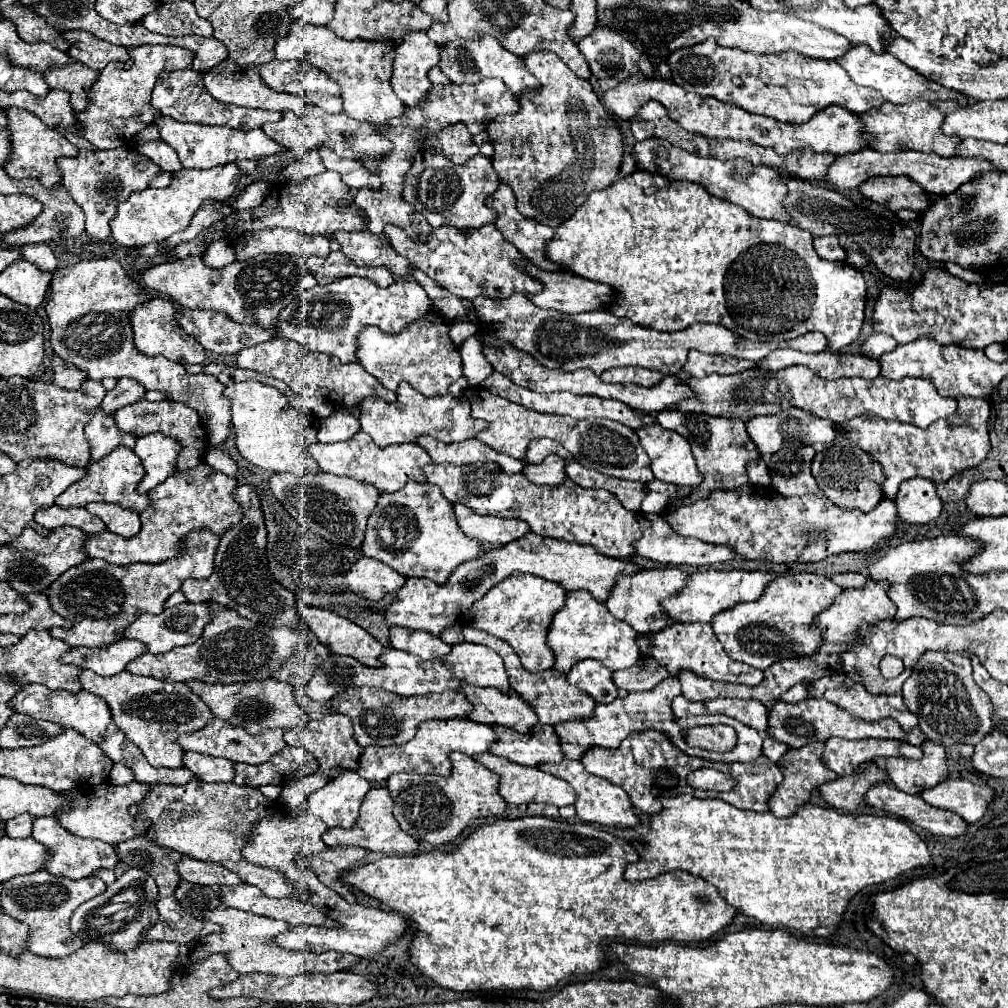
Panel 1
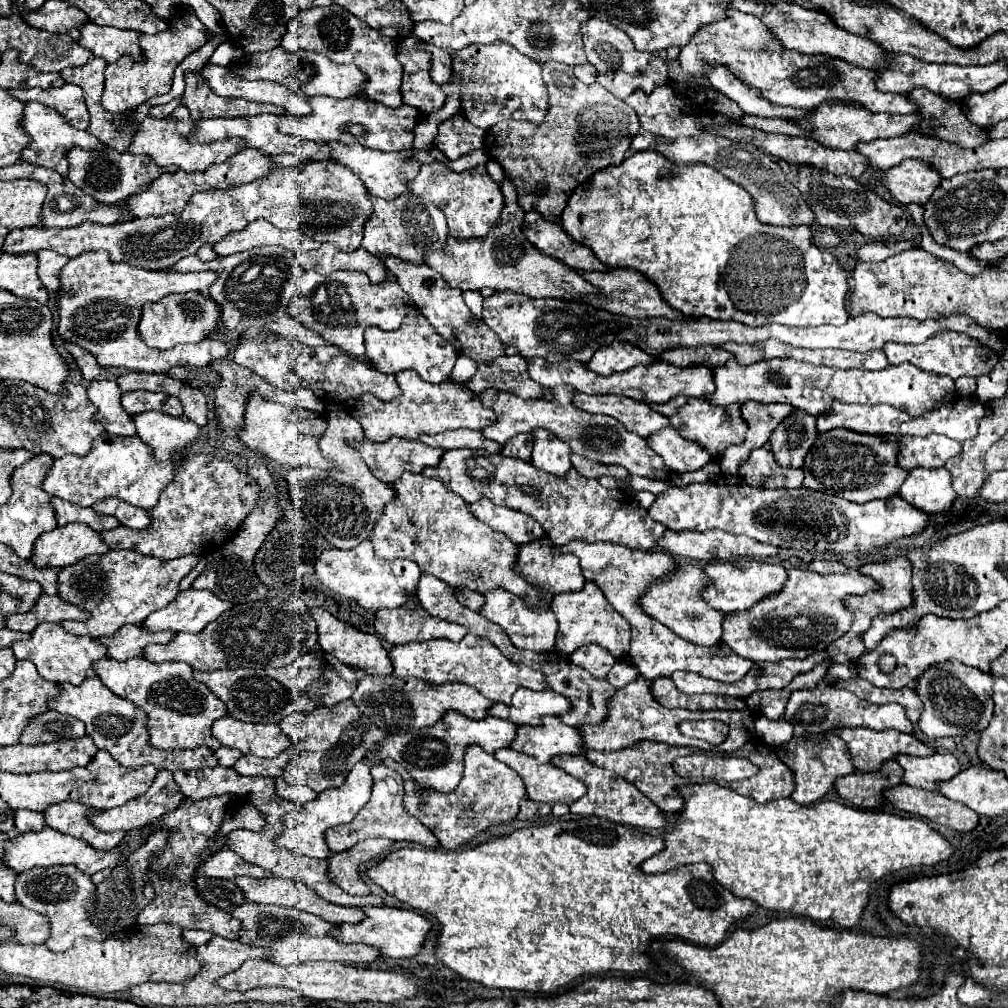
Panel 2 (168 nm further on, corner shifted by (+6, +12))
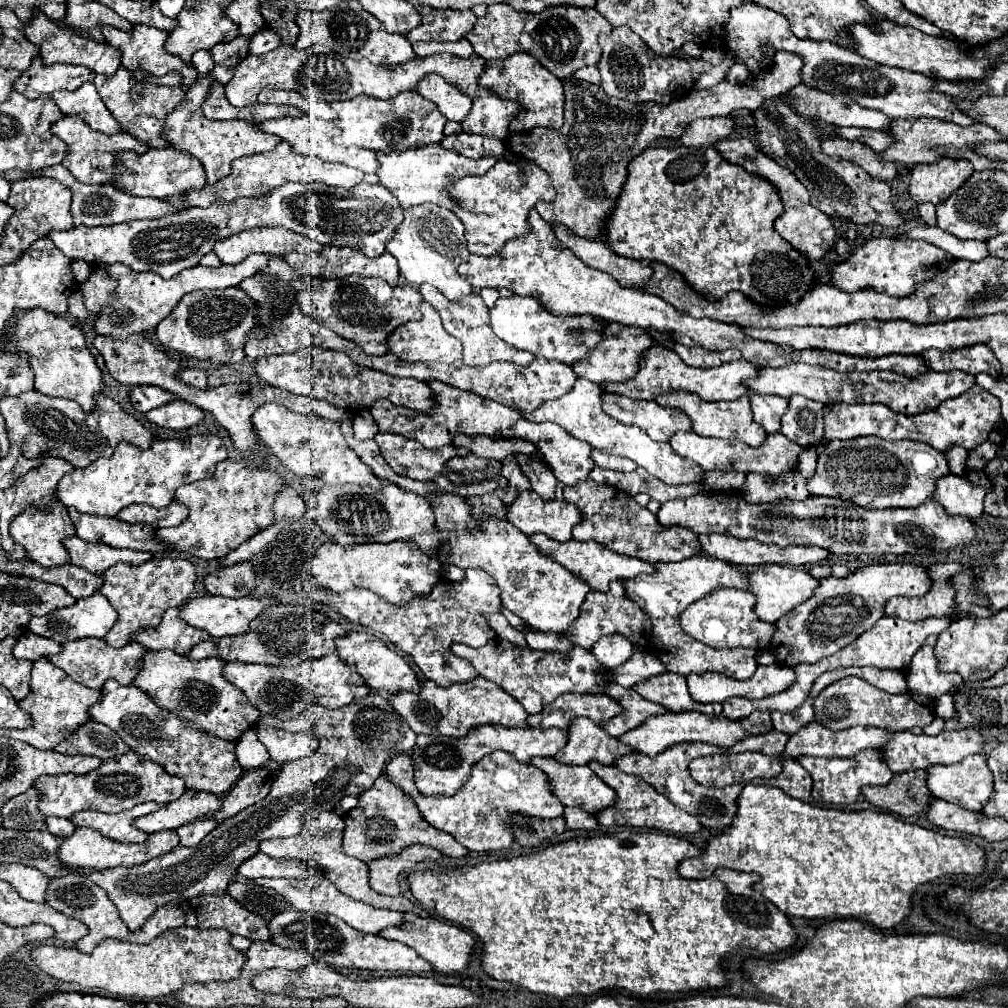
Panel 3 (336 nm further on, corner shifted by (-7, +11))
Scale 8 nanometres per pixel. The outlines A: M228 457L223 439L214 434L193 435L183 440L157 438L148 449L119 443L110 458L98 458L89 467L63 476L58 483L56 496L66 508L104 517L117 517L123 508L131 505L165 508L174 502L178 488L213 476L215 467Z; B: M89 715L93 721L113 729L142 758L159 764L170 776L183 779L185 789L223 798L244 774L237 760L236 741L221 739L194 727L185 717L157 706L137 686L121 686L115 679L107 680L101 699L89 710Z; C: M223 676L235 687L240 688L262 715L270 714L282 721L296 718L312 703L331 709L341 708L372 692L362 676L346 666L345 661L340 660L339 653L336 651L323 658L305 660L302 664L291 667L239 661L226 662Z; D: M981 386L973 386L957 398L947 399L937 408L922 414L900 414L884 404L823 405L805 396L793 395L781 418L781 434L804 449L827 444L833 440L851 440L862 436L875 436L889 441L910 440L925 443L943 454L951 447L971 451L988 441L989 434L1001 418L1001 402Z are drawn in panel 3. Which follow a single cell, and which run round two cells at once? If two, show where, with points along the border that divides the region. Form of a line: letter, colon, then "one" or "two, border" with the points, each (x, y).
A: one
B: one
C: one
D: two, border (824, 405), (822, 416), (823, 433), (818, 441), (819, 445)

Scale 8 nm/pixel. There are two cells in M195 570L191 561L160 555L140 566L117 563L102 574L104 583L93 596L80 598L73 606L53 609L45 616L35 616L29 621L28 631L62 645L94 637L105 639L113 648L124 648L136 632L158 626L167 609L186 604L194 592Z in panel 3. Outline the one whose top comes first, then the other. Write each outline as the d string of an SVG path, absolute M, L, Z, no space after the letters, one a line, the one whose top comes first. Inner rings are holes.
M160 555L145 561L140 566L117 563L108 568L102 574L104 583L98 591L117 610L118 619L114 628L111 628L107 637L104 638L105 643L113 648L124 648L132 641L132 636L136 635L136 632L158 626L167 609L184 606L194 592L195 570L196 568L191 561Z
M98 591L93 596L80 598L73 606L53 609L53 612L45 616L35 616L29 621L28 631L33 632L36 636L49 638L57 642L57 644L64 645L72 640L80 640L80 638L94 637L104 639L111 628L114 628L117 619L117 610Z

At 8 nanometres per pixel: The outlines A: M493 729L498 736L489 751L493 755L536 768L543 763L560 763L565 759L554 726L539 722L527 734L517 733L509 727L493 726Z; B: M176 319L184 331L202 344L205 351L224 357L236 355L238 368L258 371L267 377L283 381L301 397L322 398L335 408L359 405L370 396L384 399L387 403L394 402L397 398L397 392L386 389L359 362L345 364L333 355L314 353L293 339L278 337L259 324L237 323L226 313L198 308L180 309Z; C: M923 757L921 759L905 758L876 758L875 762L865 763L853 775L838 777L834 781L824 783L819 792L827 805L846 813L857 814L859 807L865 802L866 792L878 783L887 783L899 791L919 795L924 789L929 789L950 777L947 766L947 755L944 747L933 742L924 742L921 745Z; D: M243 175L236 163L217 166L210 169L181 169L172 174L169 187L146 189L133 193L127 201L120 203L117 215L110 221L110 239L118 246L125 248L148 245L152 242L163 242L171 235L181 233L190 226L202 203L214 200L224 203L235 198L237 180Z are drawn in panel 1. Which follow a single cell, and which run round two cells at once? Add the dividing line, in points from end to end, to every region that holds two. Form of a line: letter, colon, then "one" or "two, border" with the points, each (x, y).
A: one
B: two, border (275, 336), (270, 340), (242, 348), (235, 354)
C: two, border (875, 761), (885, 772), (890, 782)
D: one

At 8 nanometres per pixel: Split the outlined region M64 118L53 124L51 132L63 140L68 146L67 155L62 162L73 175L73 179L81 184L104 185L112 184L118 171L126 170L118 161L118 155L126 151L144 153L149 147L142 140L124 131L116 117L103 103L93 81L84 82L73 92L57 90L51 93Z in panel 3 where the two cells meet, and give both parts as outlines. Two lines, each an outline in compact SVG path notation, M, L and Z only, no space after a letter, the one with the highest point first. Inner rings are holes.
M93 81L84 82L73 92L57 90L51 93L63 115L77 116L86 127L102 134L112 135L124 132L116 117L103 103Z
M64 115L64 118L53 124L51 129L54 136L63 140L68 146L67 155L62 162L63 167L67 168L73 175L73 179L81 184L104 185L112 184L118 171L126 170L124 165L118 161L118 155L126 151L144 153L149 147L142 140L124 131L117 134L106 135L86 127L77 116Z

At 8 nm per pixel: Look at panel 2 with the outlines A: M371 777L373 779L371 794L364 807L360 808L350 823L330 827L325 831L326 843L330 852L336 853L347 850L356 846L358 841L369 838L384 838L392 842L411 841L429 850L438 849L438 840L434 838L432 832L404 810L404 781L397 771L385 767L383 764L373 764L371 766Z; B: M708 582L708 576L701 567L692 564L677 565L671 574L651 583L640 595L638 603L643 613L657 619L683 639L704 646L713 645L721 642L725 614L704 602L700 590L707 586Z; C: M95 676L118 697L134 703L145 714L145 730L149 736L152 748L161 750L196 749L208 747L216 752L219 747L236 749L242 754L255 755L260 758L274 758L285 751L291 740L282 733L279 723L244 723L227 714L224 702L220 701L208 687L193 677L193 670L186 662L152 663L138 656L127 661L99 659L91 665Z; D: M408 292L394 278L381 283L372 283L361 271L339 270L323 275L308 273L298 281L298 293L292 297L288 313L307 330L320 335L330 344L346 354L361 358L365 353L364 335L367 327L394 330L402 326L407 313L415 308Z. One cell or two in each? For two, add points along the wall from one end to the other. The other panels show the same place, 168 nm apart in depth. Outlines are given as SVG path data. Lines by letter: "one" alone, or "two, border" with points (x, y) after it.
A: one
B: one
C: two, border (227, 714), (221, 715), (210, 725), (210, 734), (220, 746)
D: one

